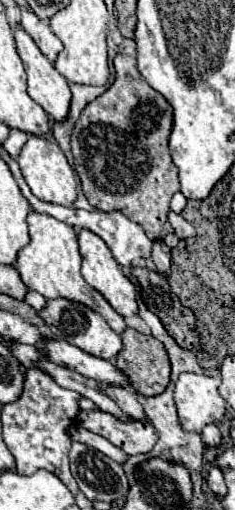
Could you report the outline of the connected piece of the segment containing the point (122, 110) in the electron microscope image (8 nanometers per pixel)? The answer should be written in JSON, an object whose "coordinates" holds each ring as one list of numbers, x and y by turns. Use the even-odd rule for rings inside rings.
{"coordinates":[[123,38,115,56,115,82,111,88,95,98,81,112,73,134,71,134,71,150,75,158,75,172,81,178,83,192,91,206,103,212,123,212,129,220,137,222,149,240,161,240,169,232,173,232,167,222,169,200,179,190,179,172,169,154,169,134,173,126,173,110,167,100,155,92,145,78,139,74,135,64,135,40]]}

